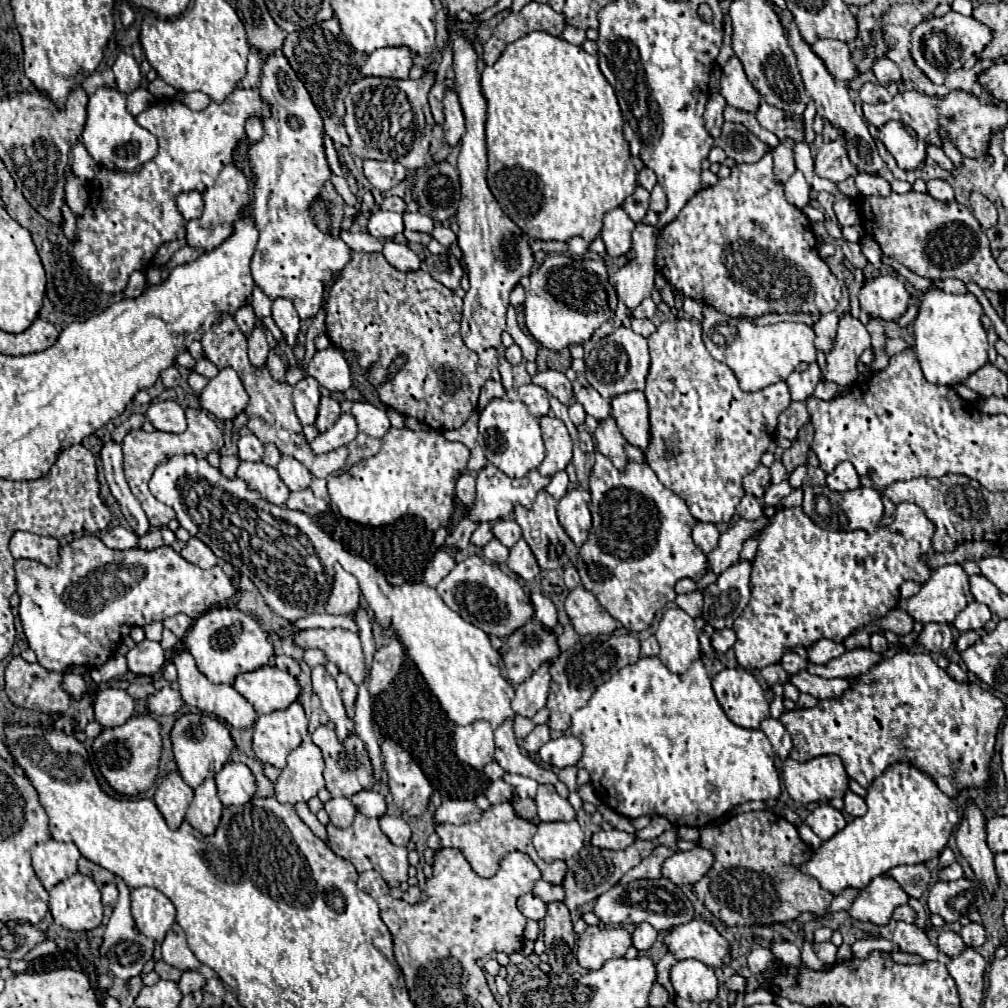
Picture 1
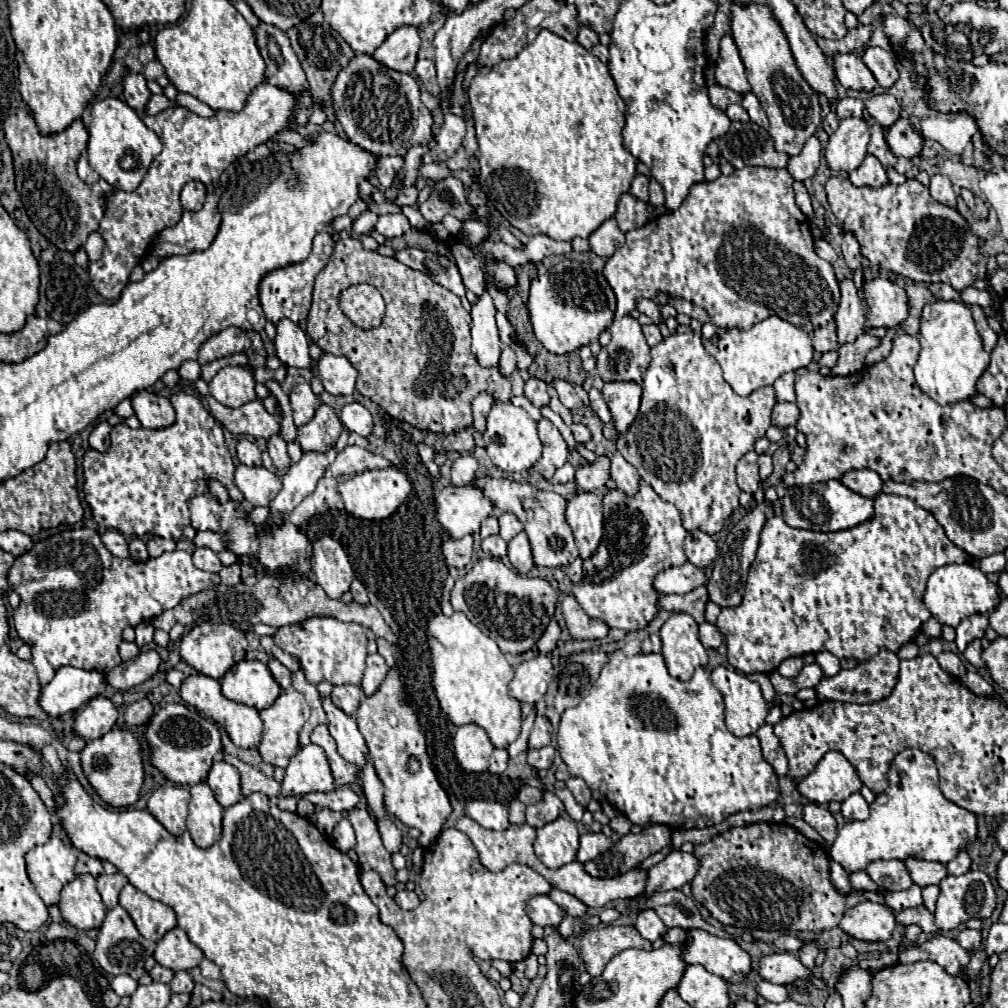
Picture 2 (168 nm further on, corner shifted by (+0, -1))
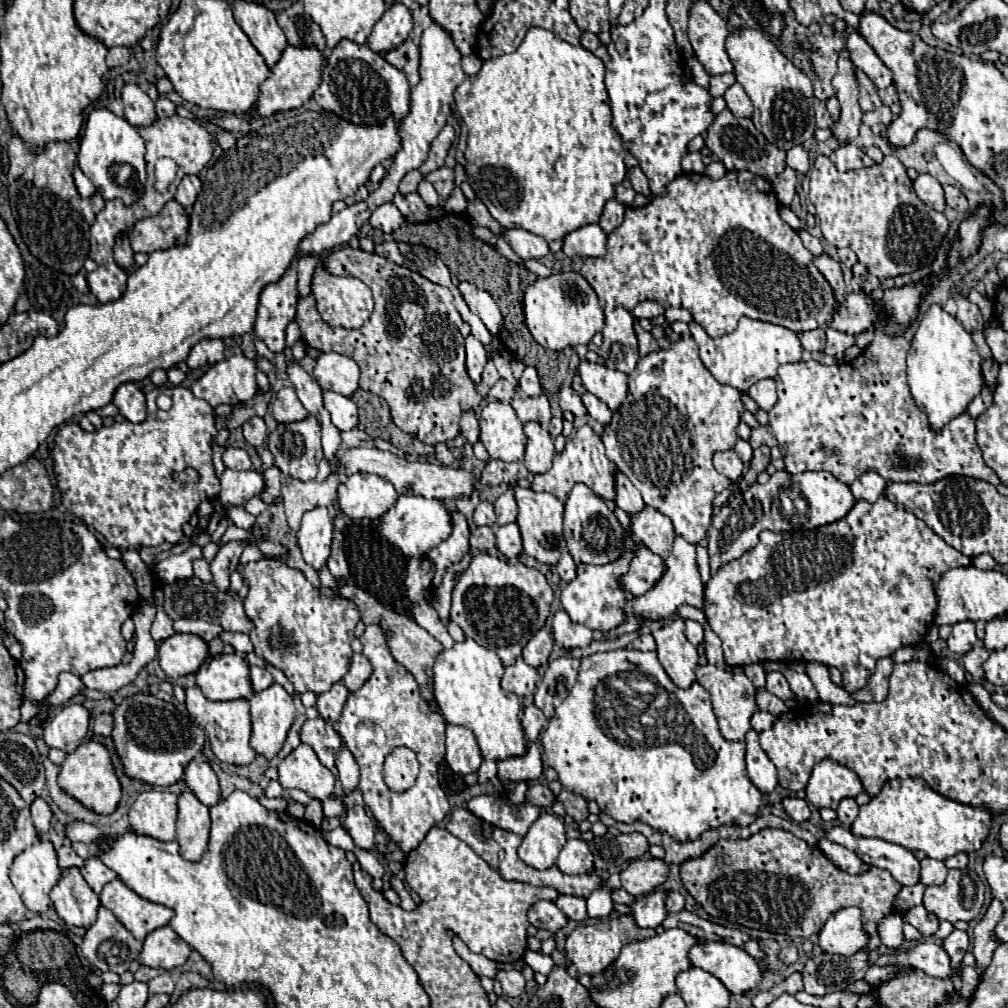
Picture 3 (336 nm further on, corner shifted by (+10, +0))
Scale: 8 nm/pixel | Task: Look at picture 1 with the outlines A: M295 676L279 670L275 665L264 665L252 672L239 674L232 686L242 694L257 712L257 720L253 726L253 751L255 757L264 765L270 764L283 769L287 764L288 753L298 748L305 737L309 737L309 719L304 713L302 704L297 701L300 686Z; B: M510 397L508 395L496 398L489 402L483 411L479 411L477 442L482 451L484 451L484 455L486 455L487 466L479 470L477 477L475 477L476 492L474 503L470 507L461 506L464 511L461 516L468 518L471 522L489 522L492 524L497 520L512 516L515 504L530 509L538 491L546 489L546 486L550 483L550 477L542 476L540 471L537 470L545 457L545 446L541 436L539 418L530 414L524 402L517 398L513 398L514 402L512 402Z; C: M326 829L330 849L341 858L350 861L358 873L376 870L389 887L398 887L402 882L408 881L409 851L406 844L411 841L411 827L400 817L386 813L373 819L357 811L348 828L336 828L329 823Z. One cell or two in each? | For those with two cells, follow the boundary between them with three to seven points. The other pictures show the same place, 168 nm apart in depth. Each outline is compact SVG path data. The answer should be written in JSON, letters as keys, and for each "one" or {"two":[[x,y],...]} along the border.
{"A":{"two":[[296,701],[290,703],[284,709],[277,709],[270,713],[257,715]]},"B":{"two":[[487,463],[490,462],[512,477],[520,477],[530,469],[536,469]]},"C":{"two":[[377,818],[381,831],[394,844],[405,847]]}}

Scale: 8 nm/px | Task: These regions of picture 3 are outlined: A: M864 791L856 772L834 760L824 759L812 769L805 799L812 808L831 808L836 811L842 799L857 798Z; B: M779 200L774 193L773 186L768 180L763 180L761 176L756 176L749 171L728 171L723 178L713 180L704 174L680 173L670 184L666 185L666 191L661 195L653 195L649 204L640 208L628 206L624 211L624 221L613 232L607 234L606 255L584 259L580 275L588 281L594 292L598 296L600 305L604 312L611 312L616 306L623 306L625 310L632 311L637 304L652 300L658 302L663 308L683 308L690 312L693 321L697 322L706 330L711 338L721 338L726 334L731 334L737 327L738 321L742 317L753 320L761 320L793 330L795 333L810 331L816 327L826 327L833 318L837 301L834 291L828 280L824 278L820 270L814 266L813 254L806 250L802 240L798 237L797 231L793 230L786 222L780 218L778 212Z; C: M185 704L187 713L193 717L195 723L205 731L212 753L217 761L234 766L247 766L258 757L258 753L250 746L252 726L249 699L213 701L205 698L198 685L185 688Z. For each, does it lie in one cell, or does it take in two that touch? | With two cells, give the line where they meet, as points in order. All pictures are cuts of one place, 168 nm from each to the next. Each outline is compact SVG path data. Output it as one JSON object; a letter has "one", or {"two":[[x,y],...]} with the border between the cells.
{"A":"one","B":"one","C":"one"}

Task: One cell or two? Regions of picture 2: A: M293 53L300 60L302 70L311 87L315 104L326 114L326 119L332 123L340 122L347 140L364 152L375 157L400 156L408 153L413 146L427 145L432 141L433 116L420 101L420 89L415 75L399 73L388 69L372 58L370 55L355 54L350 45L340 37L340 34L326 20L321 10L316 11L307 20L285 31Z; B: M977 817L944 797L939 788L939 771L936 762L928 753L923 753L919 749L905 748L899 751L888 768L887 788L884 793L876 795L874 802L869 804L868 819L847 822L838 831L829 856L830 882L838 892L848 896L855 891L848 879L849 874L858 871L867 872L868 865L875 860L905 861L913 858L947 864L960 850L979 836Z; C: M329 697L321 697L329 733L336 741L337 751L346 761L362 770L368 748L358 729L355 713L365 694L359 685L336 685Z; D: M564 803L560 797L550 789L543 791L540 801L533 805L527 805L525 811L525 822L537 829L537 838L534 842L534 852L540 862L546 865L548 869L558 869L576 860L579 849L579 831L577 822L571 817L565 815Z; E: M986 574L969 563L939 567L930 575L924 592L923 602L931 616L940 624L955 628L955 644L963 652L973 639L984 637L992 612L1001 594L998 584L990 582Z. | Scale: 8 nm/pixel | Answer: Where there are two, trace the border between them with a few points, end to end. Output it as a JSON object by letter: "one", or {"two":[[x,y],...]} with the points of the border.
{"A":{"two":[[355,54],[347,66],[335,77],[332,85],[332,108],[337,119]]},"B":{"two":[[831,854],[839,864],[848,874]]},"C":{"two":[[329,696],[339,708],[354,716]]},"D":{"two":[[564,815],[546,822],[537,830]]},"E":{"two":[[988,614],[985,612],[973,612],[954,627]]}}

